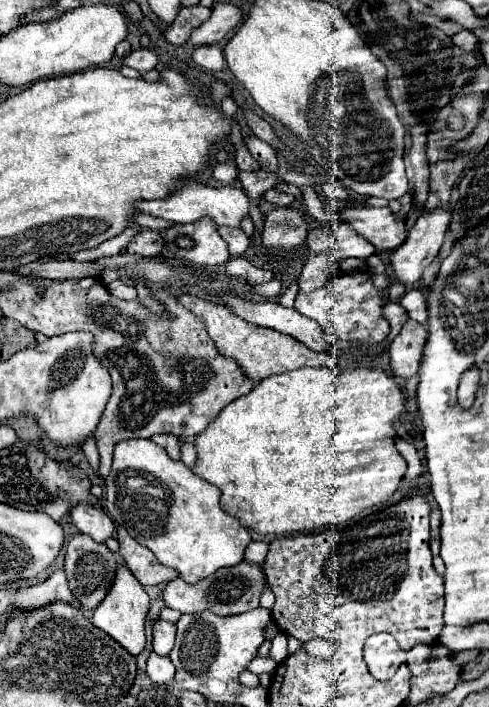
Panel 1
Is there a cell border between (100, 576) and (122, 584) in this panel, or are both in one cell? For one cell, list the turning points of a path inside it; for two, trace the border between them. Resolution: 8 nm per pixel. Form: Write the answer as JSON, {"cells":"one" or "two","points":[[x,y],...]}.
{"cells":"two","points":[[90,615],[95,611],[98,603],[101,603],[106,591],[109,591],[119,558]]}

